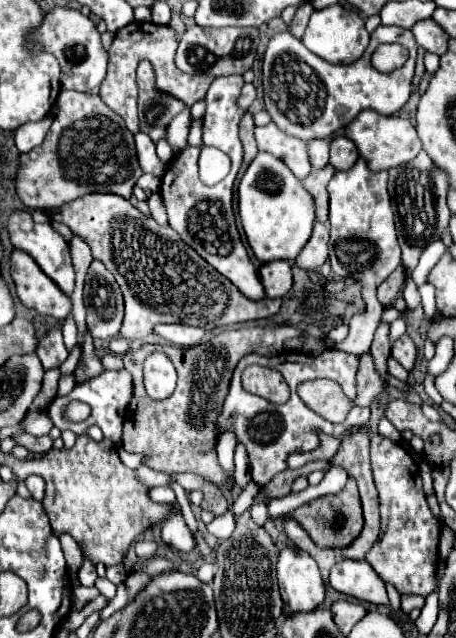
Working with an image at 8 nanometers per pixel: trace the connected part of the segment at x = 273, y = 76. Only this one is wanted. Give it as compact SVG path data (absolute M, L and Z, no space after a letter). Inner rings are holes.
M379 25L371 34L367 51L361 55L361 59L349 65L333 65L311 53L293 35L277 33L271 37L263 57L265 109L271 115L273 123L287 135L293 135L303 141L327 139L335 135L339 129L347 127L363 109L373 109L381 115L399 113L411 95L415 57L417 57L415 37L411 35L409 29L403 27ZM381 43L401 43L403 47L407 47L409 49L407 63L391 73L379 73L371 65L371 53ZM295 93L297 93L297 107L293 107L293 99L291 99L291 95ZM291 123L293 123L293 133L289 133Z

